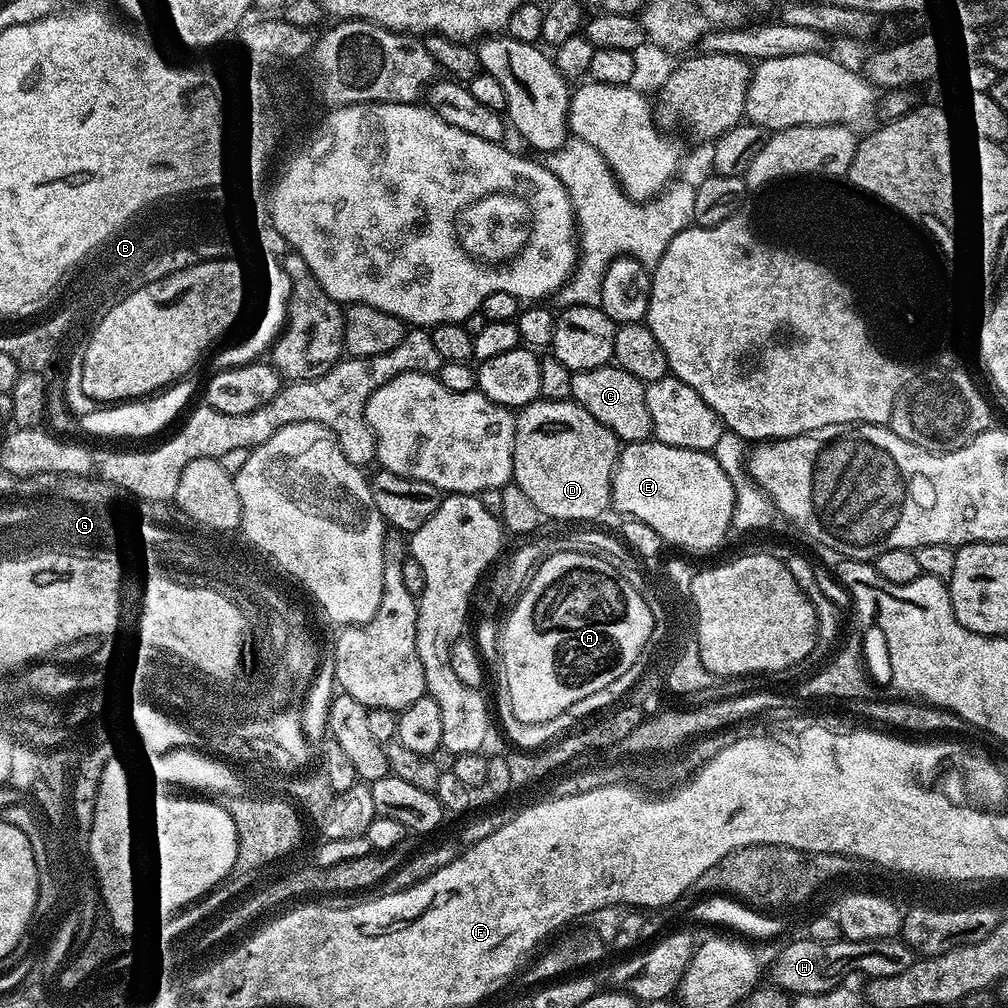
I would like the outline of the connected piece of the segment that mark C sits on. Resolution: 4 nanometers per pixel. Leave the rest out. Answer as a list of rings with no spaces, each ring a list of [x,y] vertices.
[[[609,362],[600,368],[591,368],[581,372],[573,372],[570,382],[572,400],[586,414],[590,414],[606,430],[610,430],[617,440],[624,444],[637,444],[652,436],[650,410],[646,407],[646,386],[634,374],[626,374],[626,370]]]

